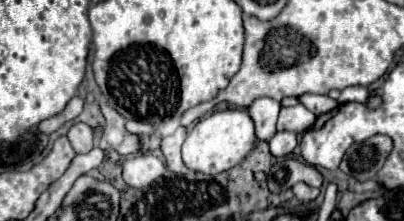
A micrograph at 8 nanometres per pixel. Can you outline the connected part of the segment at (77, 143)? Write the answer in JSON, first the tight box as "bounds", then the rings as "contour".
{"bounds":[66,122,94,152],"contour":[[[76,122],[76,124],[68,130],[66,138],[70,140],[70,144],[72,144],[72,148],[74,148],[76,152],[88,152],[88,150],[94,146],[94,132],[92,132],[92,128],[90,128],[88,124],[84,124],[84,122]]]}

